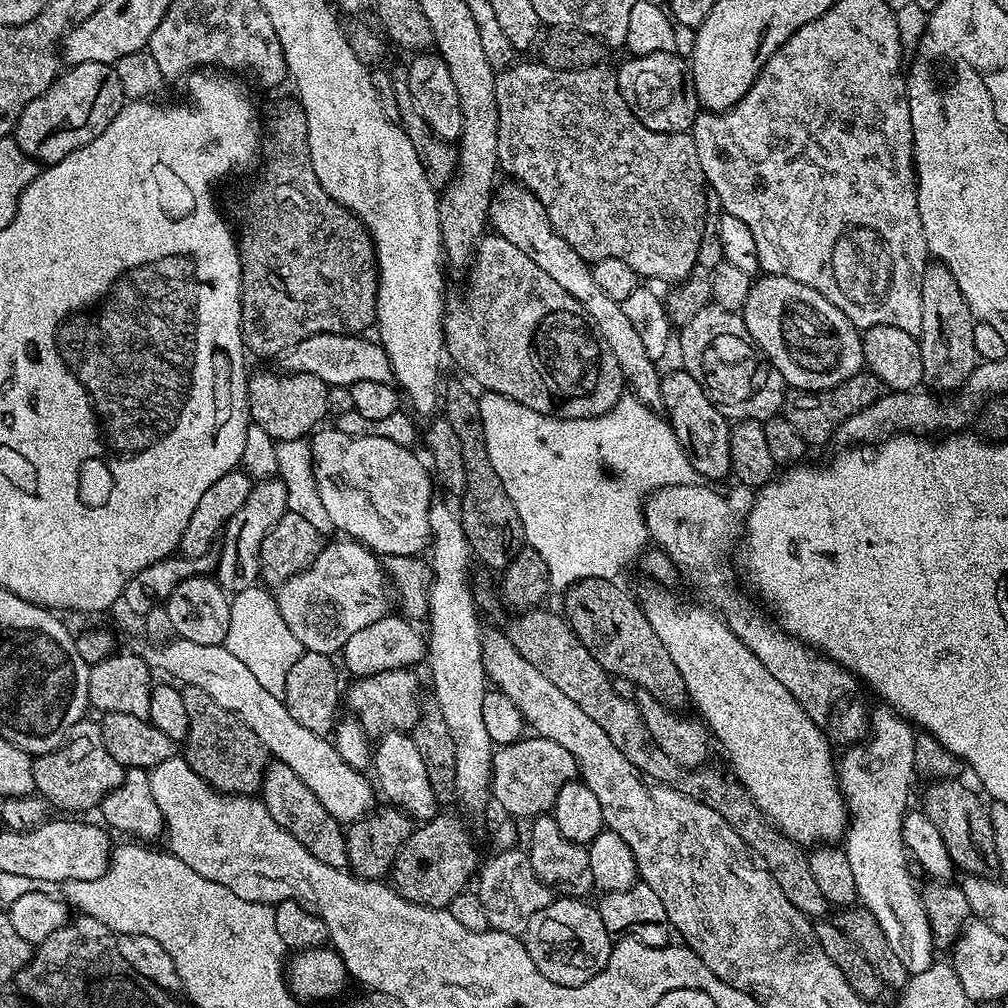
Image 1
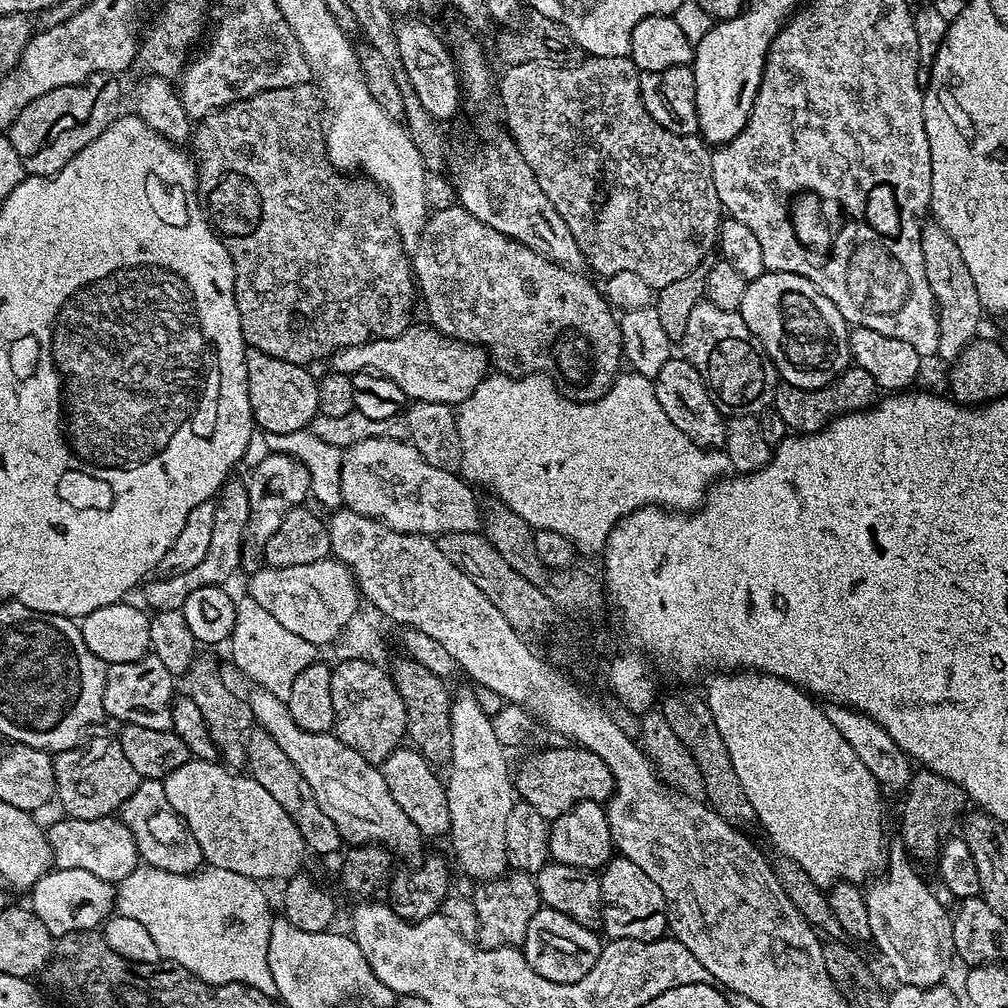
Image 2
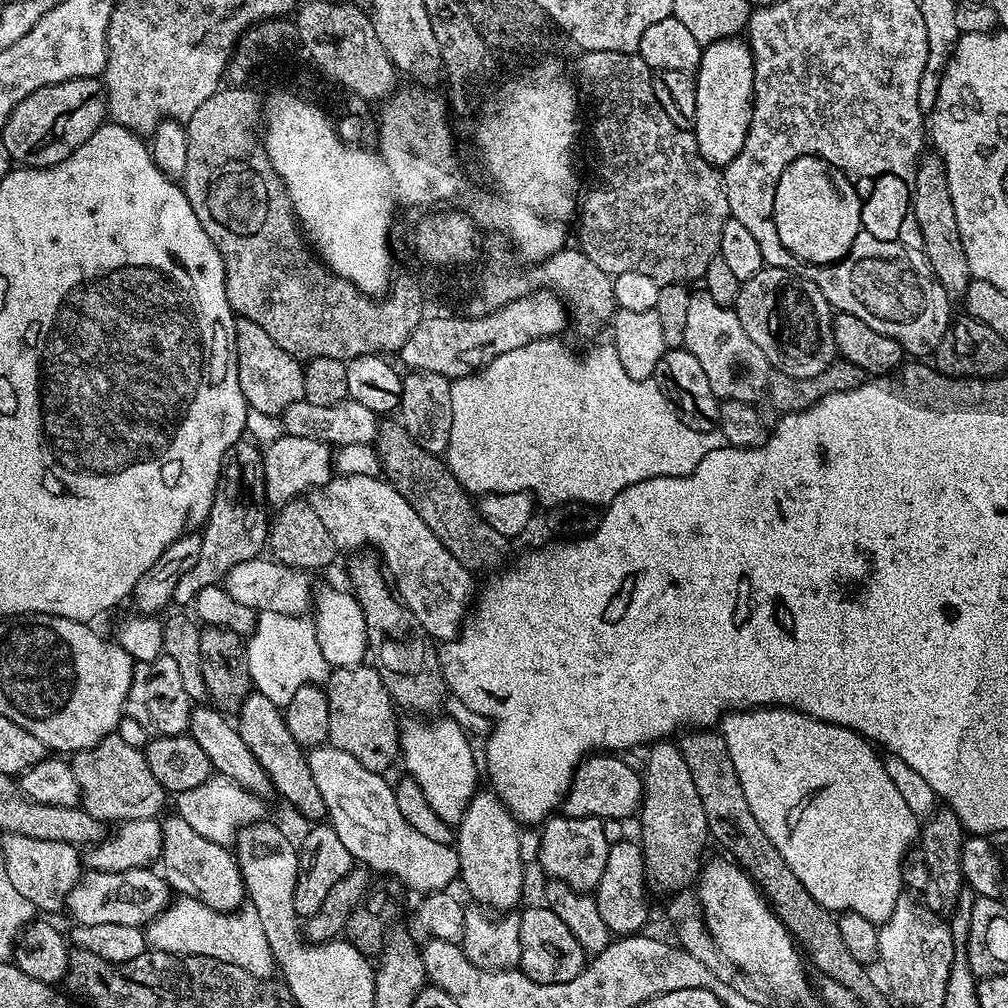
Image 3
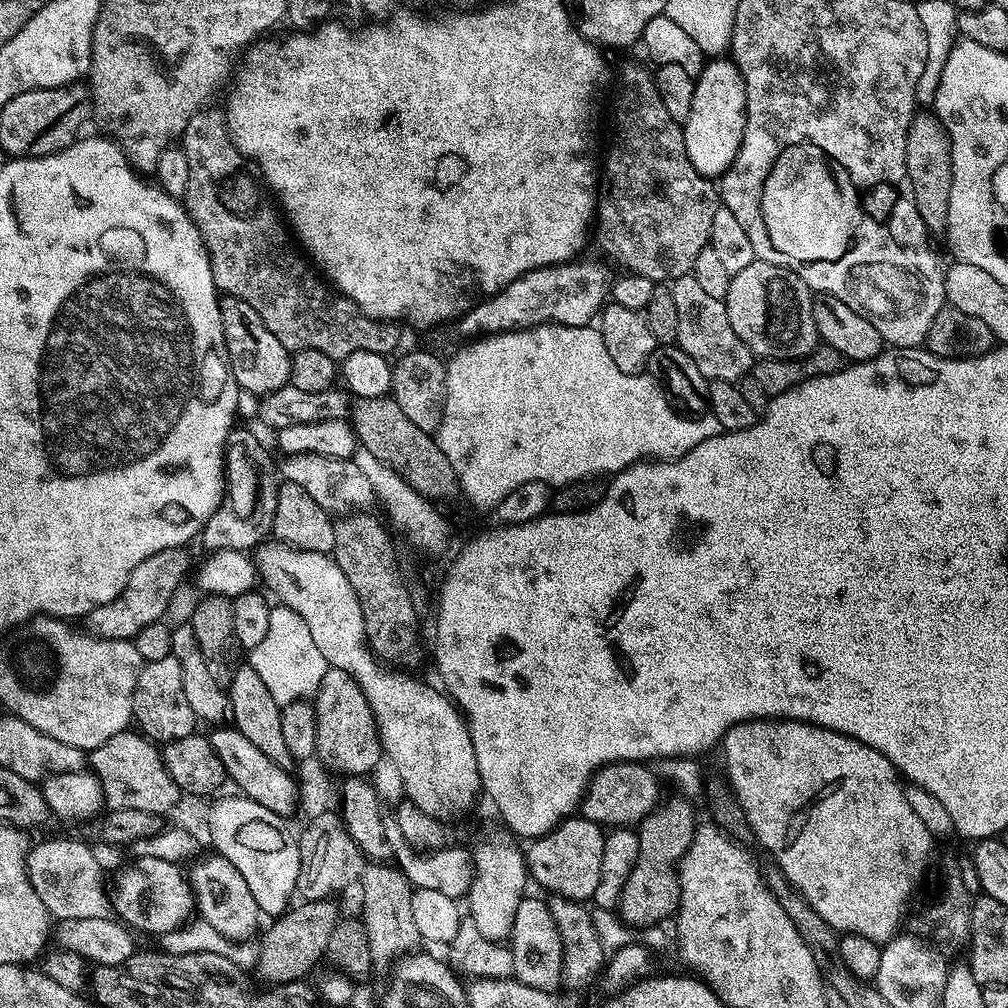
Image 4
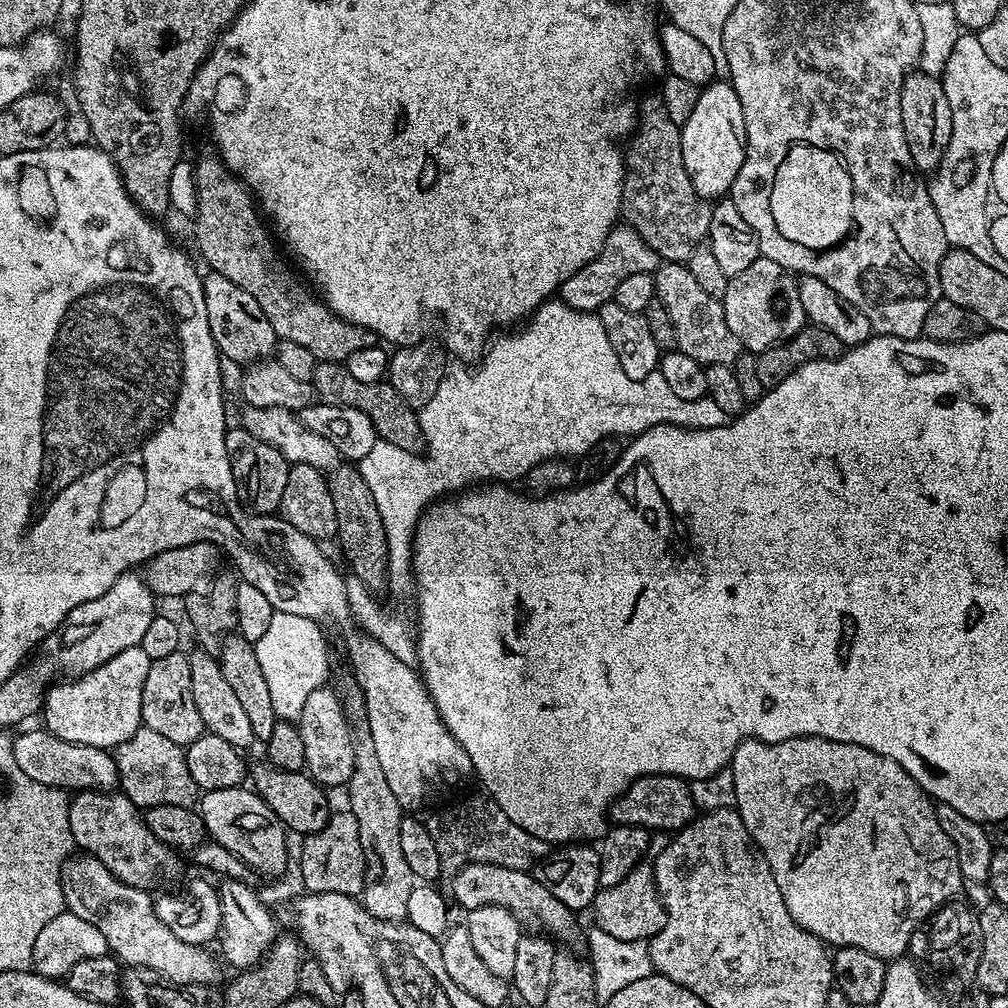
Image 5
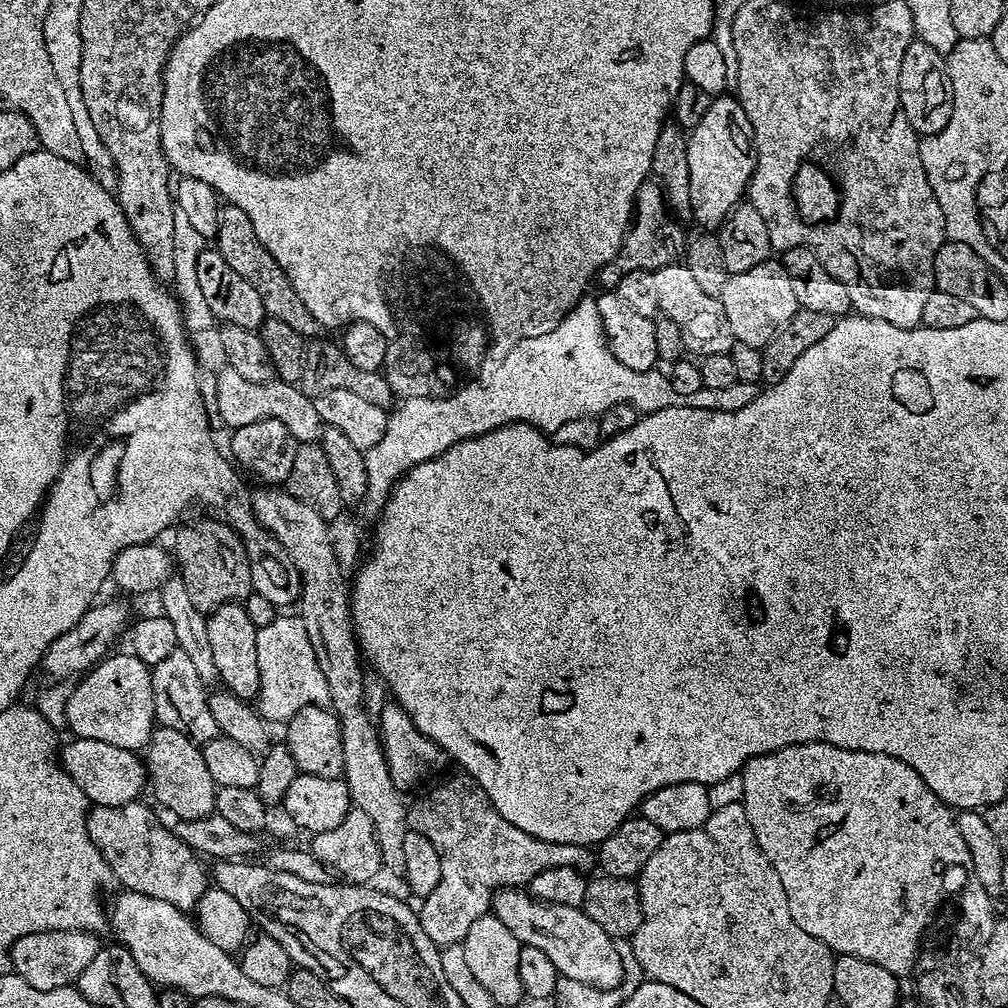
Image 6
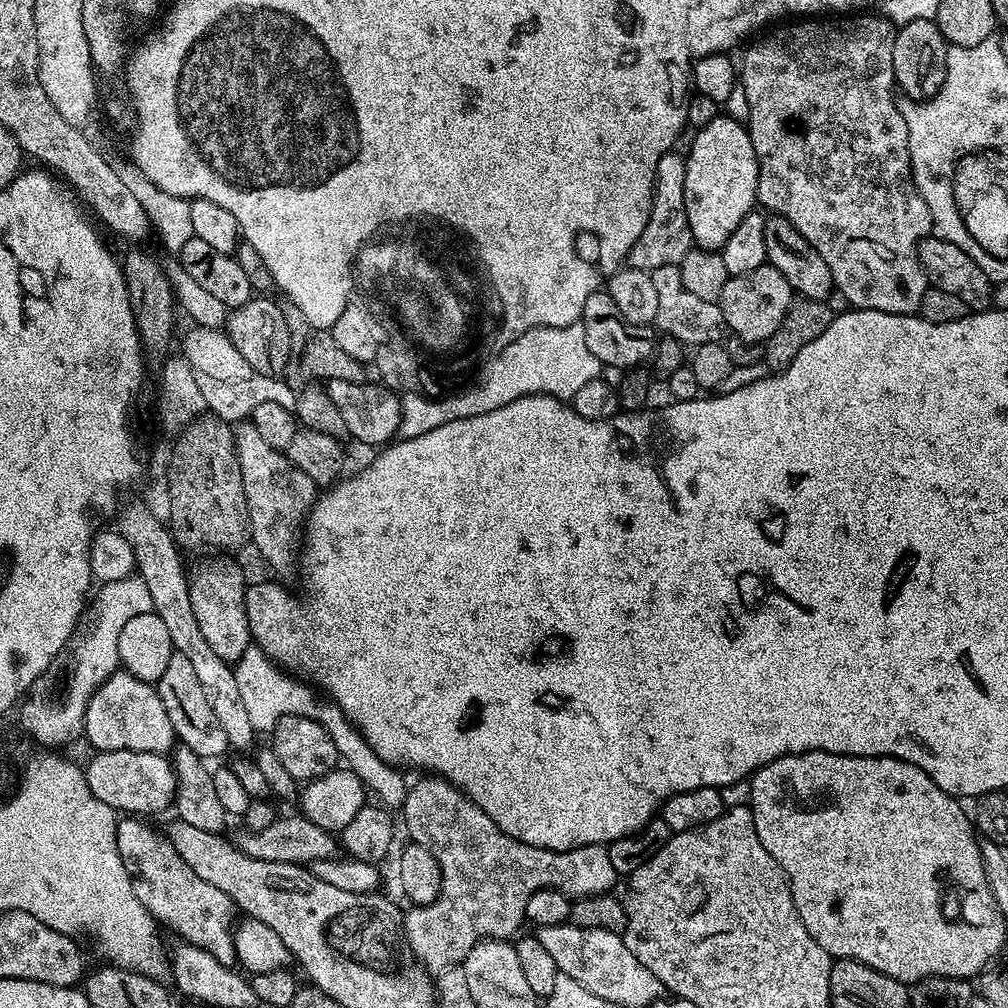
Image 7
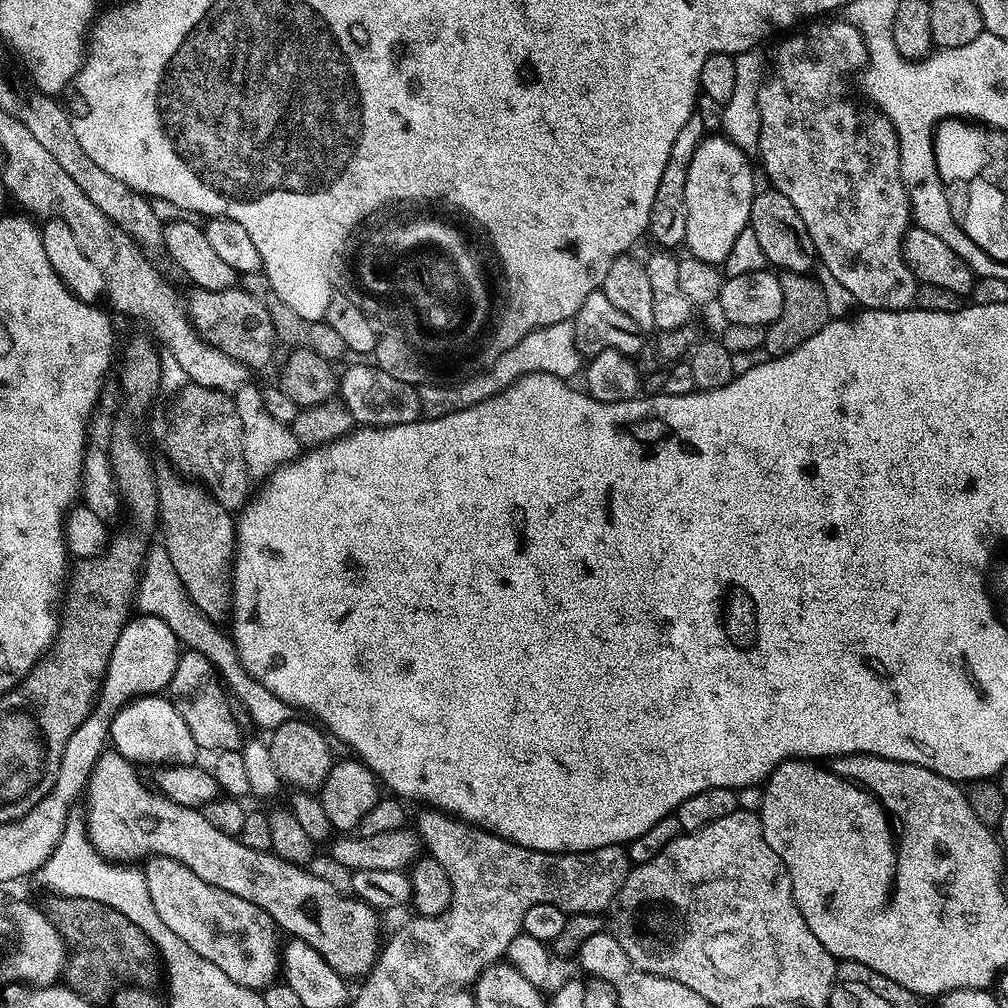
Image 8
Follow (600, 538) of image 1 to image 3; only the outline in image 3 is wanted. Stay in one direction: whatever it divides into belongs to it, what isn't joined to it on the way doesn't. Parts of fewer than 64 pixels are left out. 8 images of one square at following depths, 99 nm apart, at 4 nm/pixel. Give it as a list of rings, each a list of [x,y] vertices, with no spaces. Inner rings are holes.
[[[560,338],[532,340],[526,346],[518,346],[516,350],[506,350],[504,354],[498,354],[479,372],[473,372],[471,376],[462,376],[451,381],[452,421],[450,422],[446,463],[458,483],[464,487],[465,492],[469,494],[530,492],[537,501],[544,503],[545,500],[545,505],[548,506],[562,503],[606,506],[619,492],[626,490],[626,486],[634,486],[634,482],[642,482],[646,478],[655,476],[689,476],[698,466],[698,462],[702,462],[702,458],[710,454],[710,450],[725,447],[725,438],[719,430],[699,432],[686,426],[686,422],[682,422],[682,418],[678,418],[678,414],[672,409],[671,402],[668,401],[666,394],[655,379],[635,380],[622,366],[618,358],[618,350],[611,342],[596,344],[589,352],[584,352],[579,356],[578,353],[571,352],[562,341],[563,339]]]

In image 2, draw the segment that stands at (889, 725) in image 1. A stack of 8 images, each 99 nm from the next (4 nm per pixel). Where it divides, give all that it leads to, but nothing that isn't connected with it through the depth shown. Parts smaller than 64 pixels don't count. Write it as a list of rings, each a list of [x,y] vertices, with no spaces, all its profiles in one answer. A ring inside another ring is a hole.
[[[893,843],[888,850],[886,867],[883,869],[882,875],[879,877],[879,880],[881,879],[880,884],[874,885],[872,889],[869,887],[864,898],[866,906],[868,907],[868,913],[870,914],[870,934],[872,935],[871,943],[873,945],[876,944],[877,950],[884,955],[885,962],[892,967],[892,972],[897,976],[897,981],[899,981],[900,984],[909,984],[910,986],[918,986],[919,988],[933,988],[935,984],[939,984],[945,979],[944,975],[948,972],[948,963],[950,963],[951,960],[954,960],[954,934],[952,933],[952,918],[949,909],[944,909],[943,902],[940,901],[930,889],[928,889],[927,882],[924,881],[923,878],[920,877],[914,869],[912,869],[912,867],[914,867],[913,861],[910,859],[908,853],[905,852],[903,843]]]

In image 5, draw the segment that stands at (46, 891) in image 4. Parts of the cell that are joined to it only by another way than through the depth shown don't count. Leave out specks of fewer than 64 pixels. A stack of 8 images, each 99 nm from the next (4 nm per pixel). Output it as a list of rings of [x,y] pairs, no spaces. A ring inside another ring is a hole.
[[[76,854],[65,860],[60,870],[60,882],[64,886],[65,909],[98,926],[106,937],[109,953],[117,960],[133,968],[146,966],[158,970],[161,978],[174,984],[212,986],[217,983],[221,961],[215,955],[212,957],[207,947],[182,942],[182,938],[178,938],[170,926],[158,918],[153,897],[148,897],[145,889],[114,878],[102,862],[87,854]]]

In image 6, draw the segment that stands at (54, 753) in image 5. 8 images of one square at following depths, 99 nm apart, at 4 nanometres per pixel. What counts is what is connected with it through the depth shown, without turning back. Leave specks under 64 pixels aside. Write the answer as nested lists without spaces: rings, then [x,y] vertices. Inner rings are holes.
[[[94,738],[69,741],[65,748],[63,745],[58,760],[62,771],[74,780],[88,801],[96,806],[122,806],[141,799],[140,791],[146,788],[146,769],[143,759],[133,749],[110,746],[110,742],[98,742]]]

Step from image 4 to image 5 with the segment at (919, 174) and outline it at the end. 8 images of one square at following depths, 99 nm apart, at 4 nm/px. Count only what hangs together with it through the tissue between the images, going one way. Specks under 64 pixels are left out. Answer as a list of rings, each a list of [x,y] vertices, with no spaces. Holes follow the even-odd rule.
[[[921,70],[909,71],[900,91],[900,109],[902,110],[902,130],[906,130],[906,146],[910,146],[910,158],[917,172],[935,173],[936,167],[940,165],[946,154],[946,146],[950,146],[952,133],[952,111],[950,102],[946,102],[943,83],[937,77]]]

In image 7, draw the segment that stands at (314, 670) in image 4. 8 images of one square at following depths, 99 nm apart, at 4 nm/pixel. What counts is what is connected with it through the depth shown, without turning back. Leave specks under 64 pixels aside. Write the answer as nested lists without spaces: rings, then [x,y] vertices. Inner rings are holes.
[[[255,642],[248,645],[240,660],[235,661],[232,672],[243,699],[244,709],[247,709],[250,723],[257,733],[271,733],[272,727],[287,716],[301,716],[318,722],[318,726],[322,726],[322,730],[326,730],[326,734],[334,738],[337,757],[343,761],[349,772],[353,772],[361,780],[365,789],[371,795],[373,792],[383,807],[389,810],[403,809],[409,786],[409,781],[404,780],[400,773],[403,771],[397,765],[387,764],[369,746],[360,729],[348,719],[348,715],[336,705],[335,700],[321,694],[315,687],[312,689],[310,685],[295,680],[291,671],[270,659]]]

